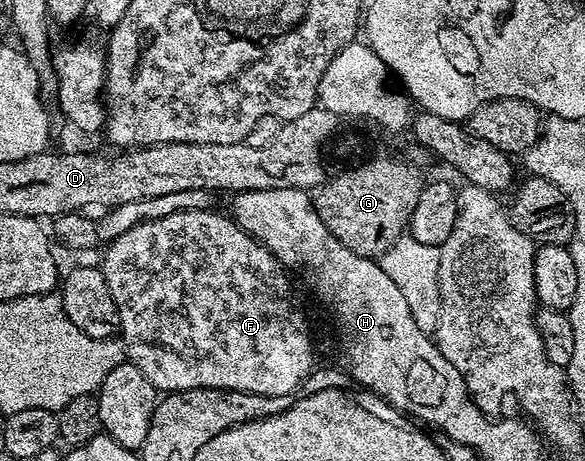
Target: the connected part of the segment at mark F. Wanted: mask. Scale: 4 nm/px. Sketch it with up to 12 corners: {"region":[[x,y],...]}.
{"region":[[233,218],[100,260],[159,393],[286,399],[314,367],[278,258]]}

